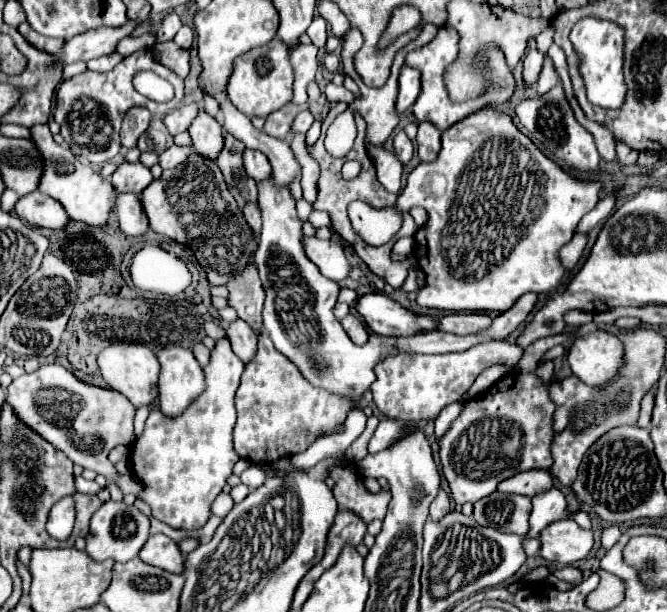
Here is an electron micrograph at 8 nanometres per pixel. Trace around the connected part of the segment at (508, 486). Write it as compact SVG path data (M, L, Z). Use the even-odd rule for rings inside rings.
M531 470L531 472L519 472L499 484L499 492L505 494L523 494L523 496L535 496L537 492L545 492L553 486L553 478L547 470Z

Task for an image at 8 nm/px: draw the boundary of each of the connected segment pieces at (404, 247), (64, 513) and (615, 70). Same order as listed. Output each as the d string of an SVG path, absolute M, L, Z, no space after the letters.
M402 237L396 241L392 254L407 255L413 251L415 241L413 237Z
M63 496L52 507L47 520L47 534L59 542L67 540L73 532L75 522L75 500L73 496Z
M587 17L573 27L569 40L581 56L581 76L585 80L589 102L601 108L619 108L627 96L627 84L623 80L623 28L611 24L611 20Z

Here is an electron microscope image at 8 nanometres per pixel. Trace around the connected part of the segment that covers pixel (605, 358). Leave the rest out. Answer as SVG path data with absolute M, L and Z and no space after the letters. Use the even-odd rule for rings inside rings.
M597 330L577 336L567 350L567 360L575 376L585 384L605 384L623 364L623 346L611 332Z

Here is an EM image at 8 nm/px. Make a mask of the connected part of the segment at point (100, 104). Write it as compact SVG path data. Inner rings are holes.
M145 48L145 50L139 50L139 52L123 58L109 72L85 70L81 74L69 78L69 80L63 80L59 90L57 90L57 102L55 102L53 118L61 126L61 136L65 138L65 142L69 142L71 152L75 156L79 156L79 158L89 160L93 166L101 166L101 164L113 160L115 154L121 150L119 130L121 130L123 116L127 114L127 108L143 106L155 116L165 116L169 110L177 108L181 104L181 98L183 98L183 80L173 70L165 68L155 58L155 52L151 48ZM141 70L151 70L151 72L159 74L161 78L169 80L173 84L173 88L175 88L173 100L169 100L167 104L157 104L157 102L141 96L133 88L133 82L131 82L133 76L137 72L141 72Z

